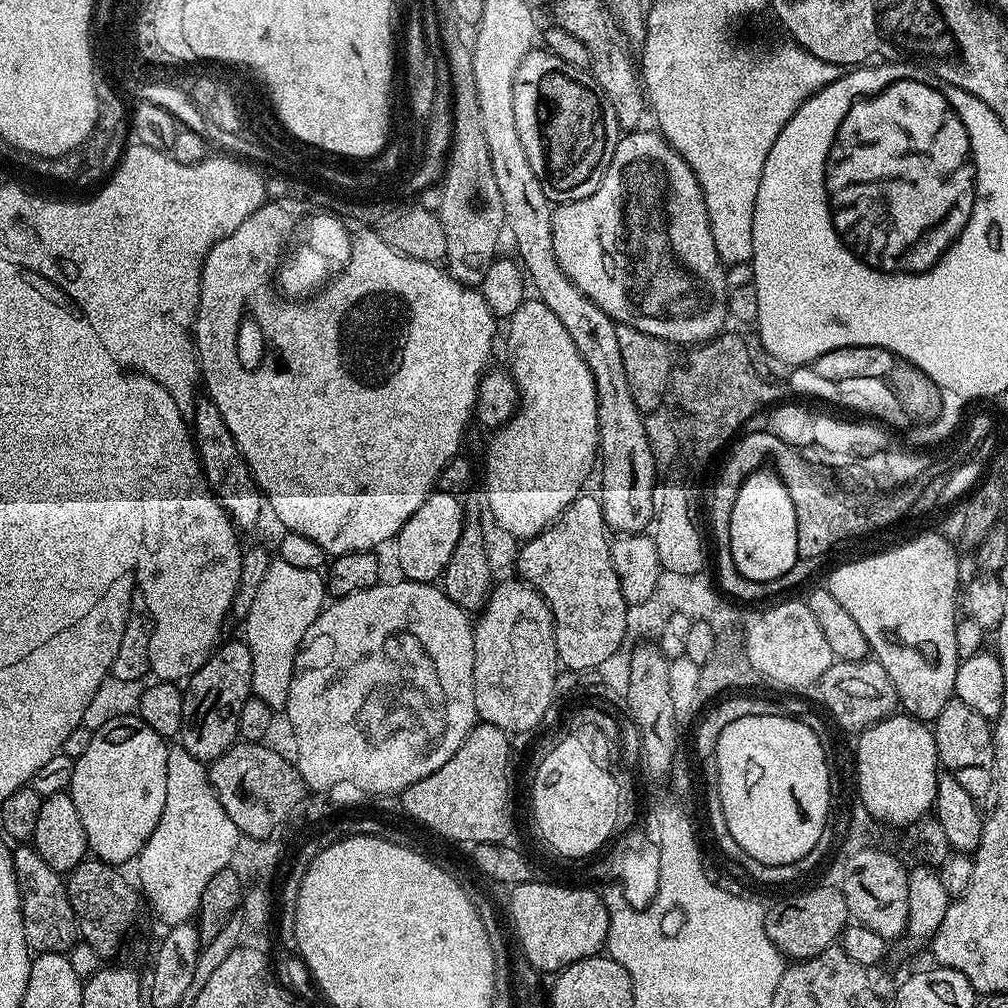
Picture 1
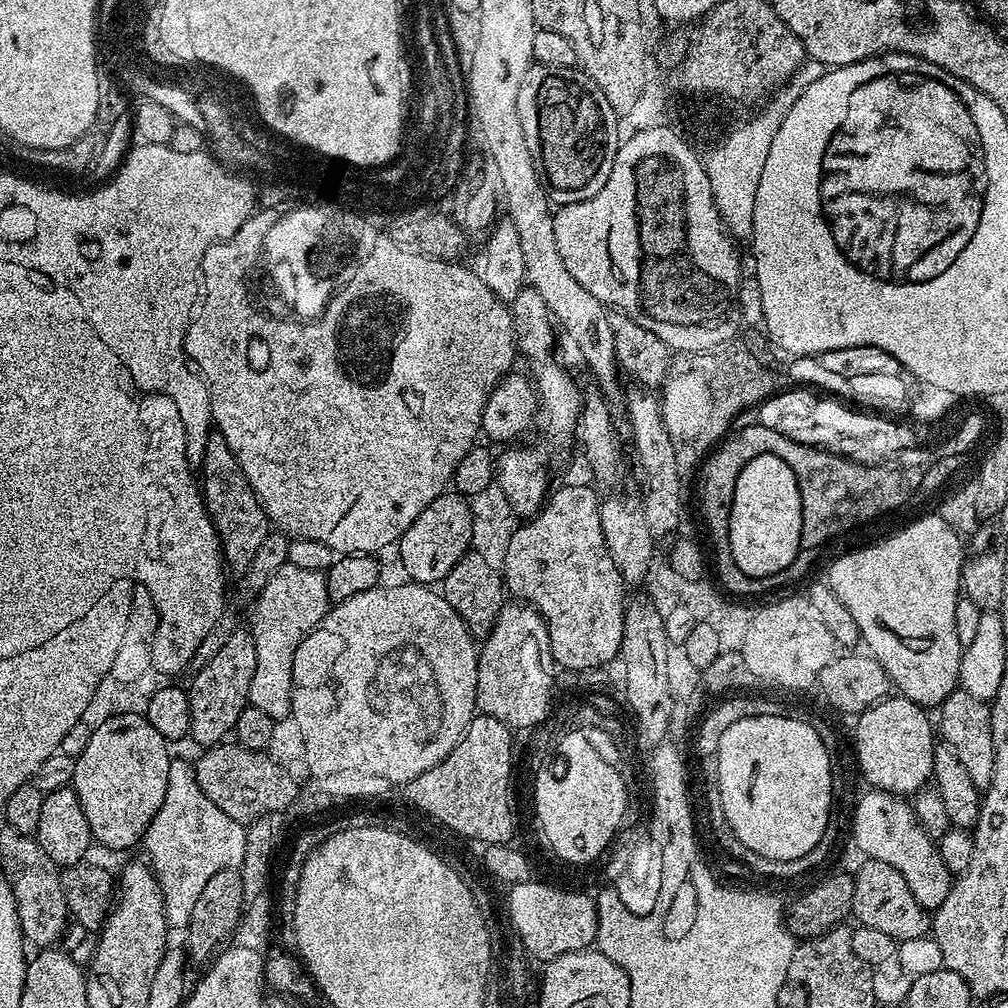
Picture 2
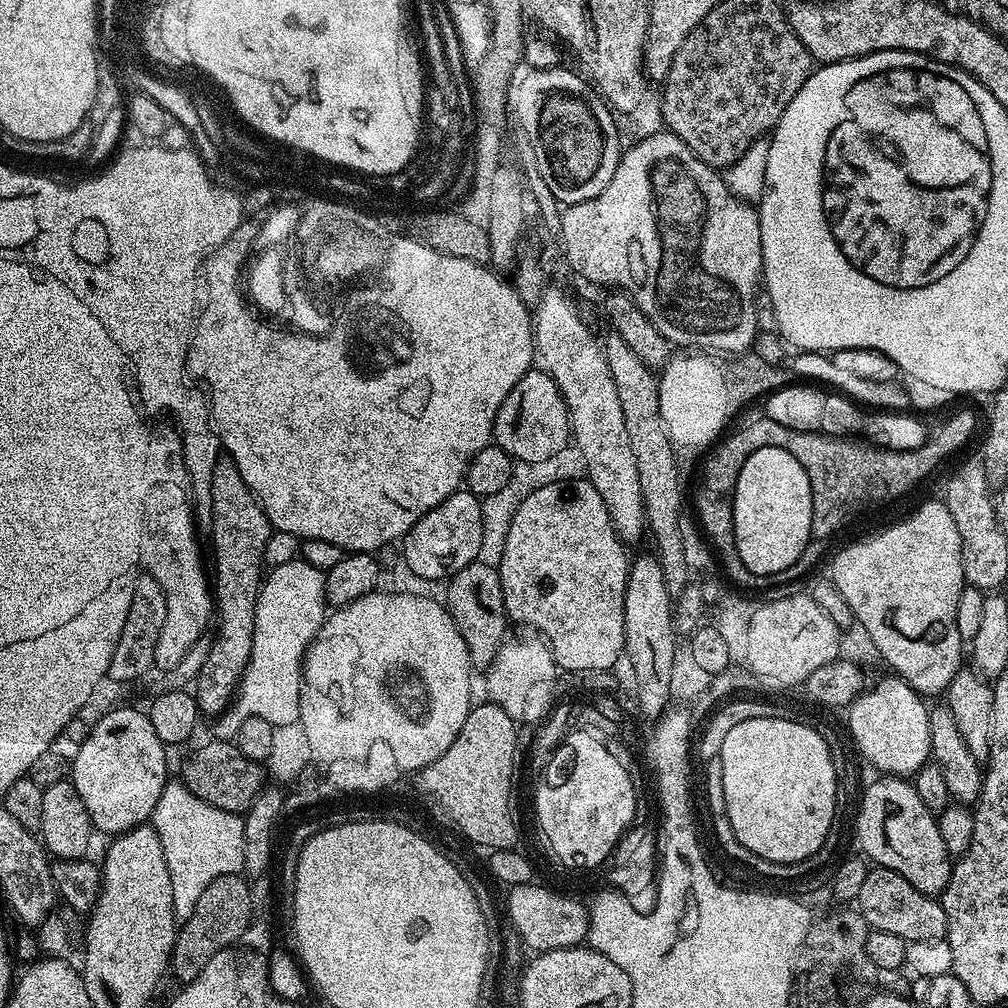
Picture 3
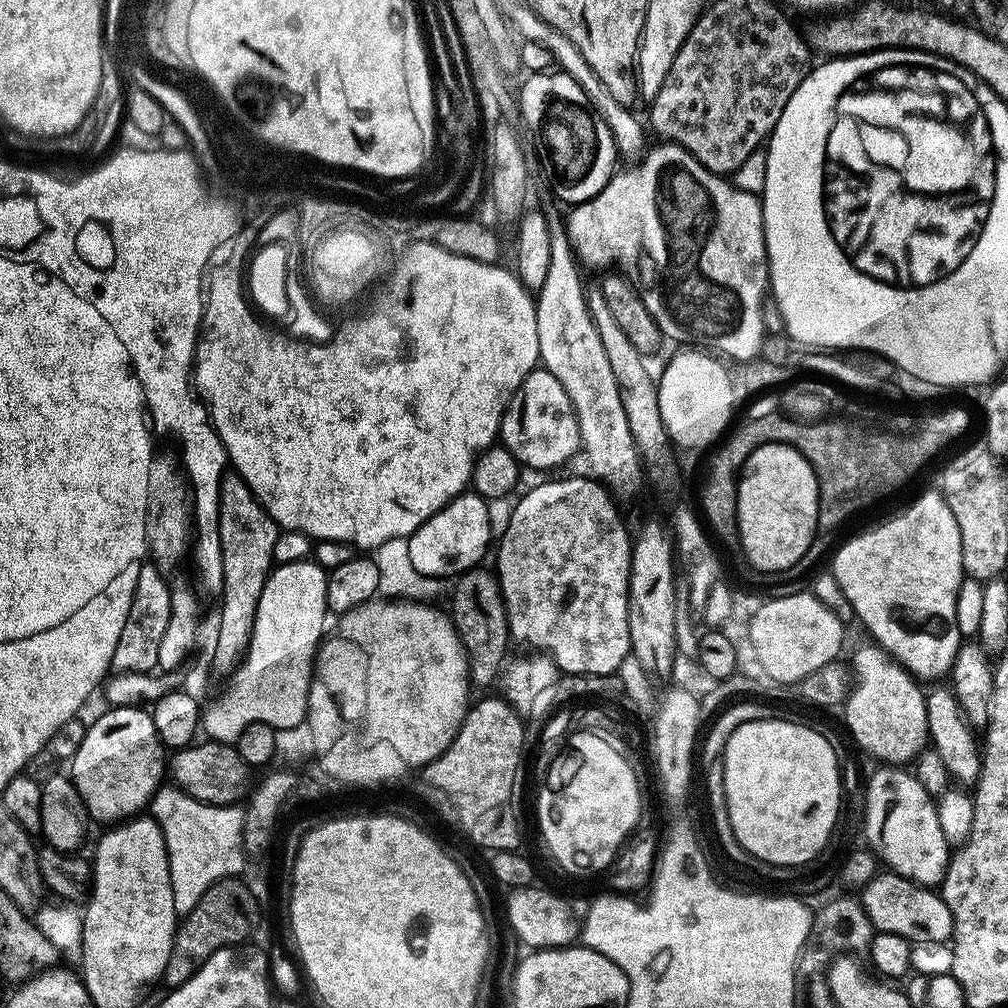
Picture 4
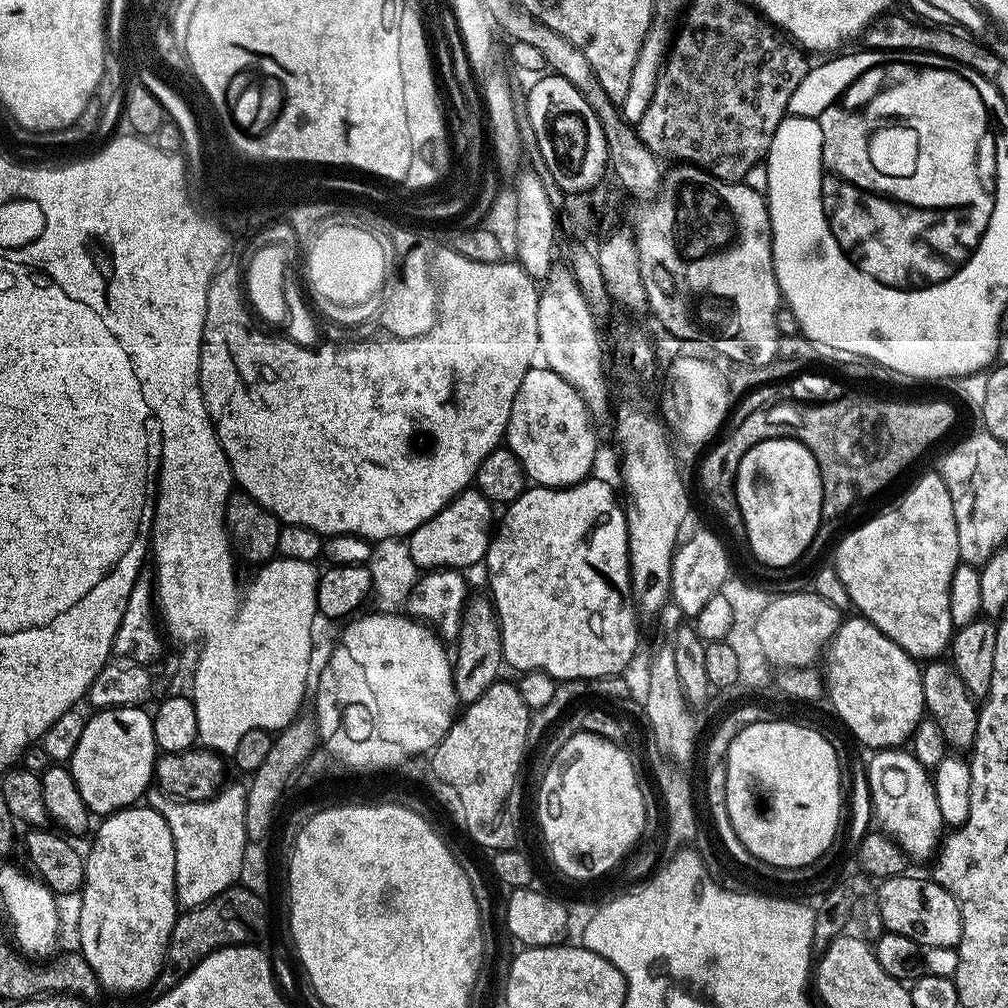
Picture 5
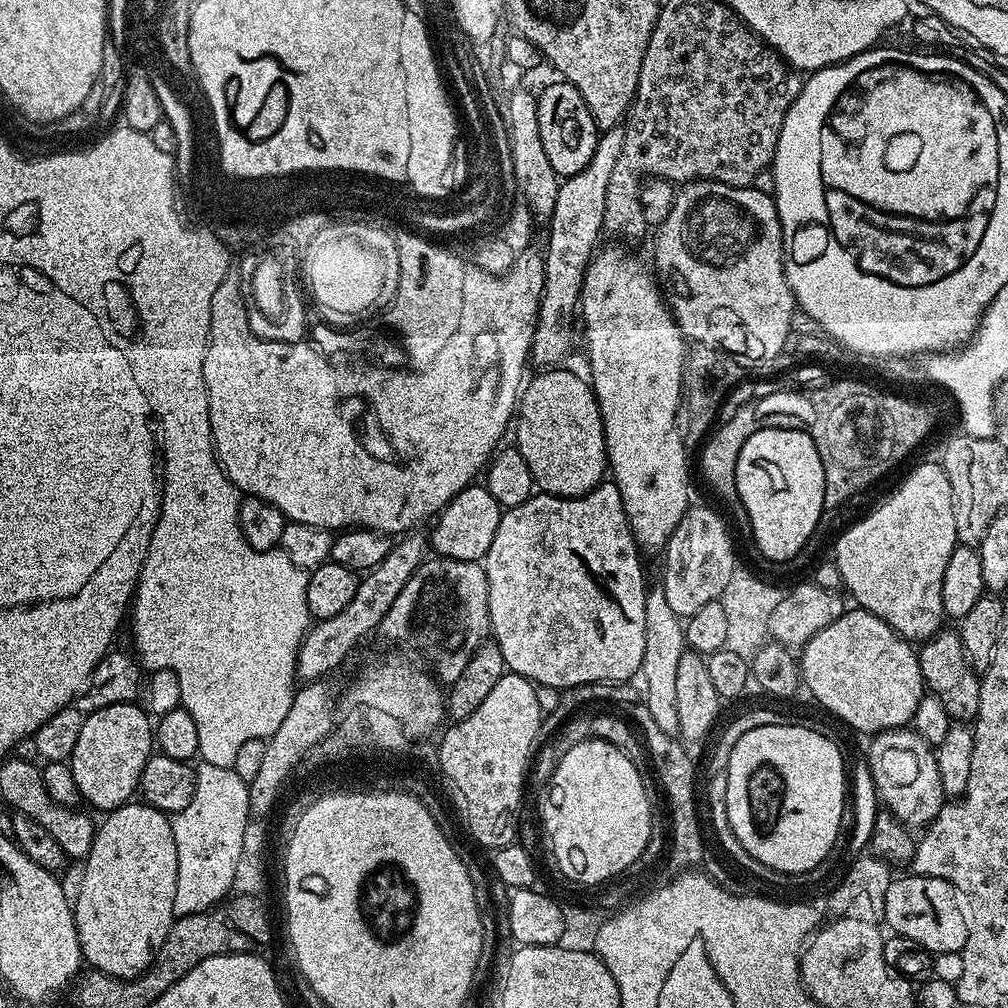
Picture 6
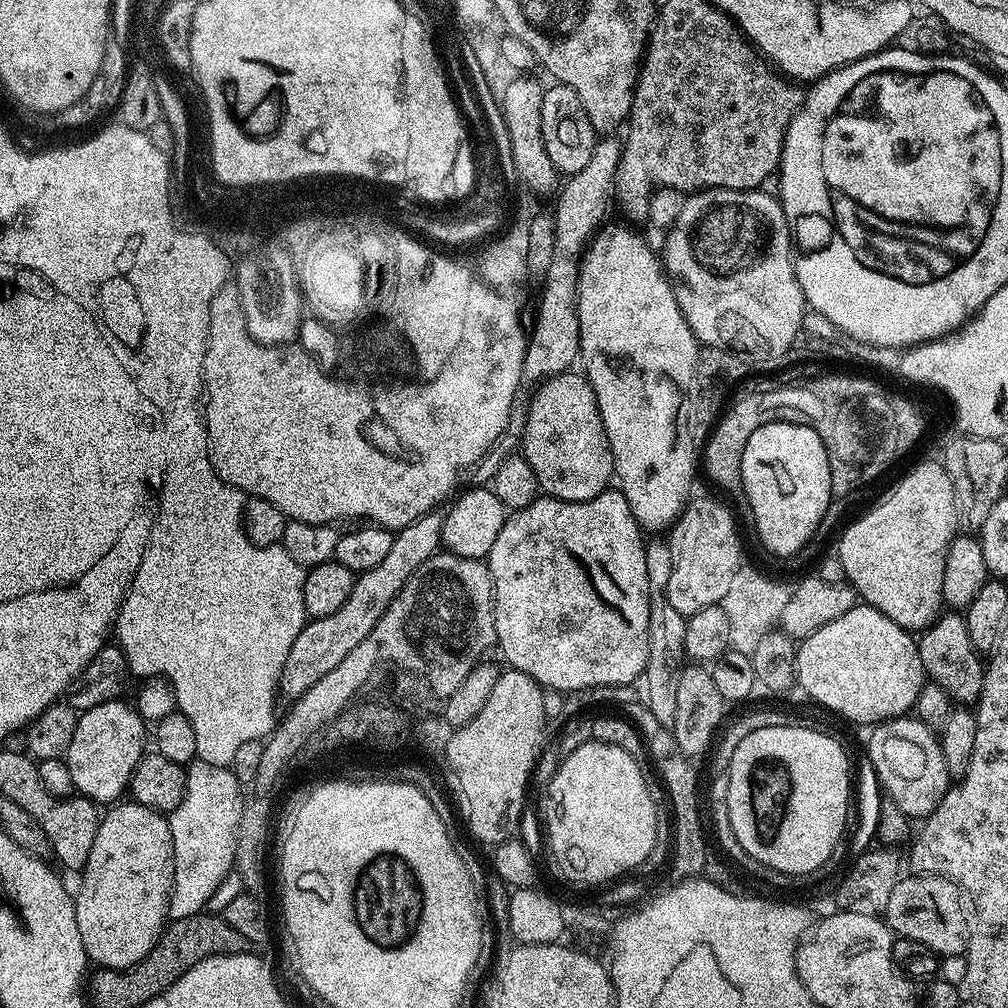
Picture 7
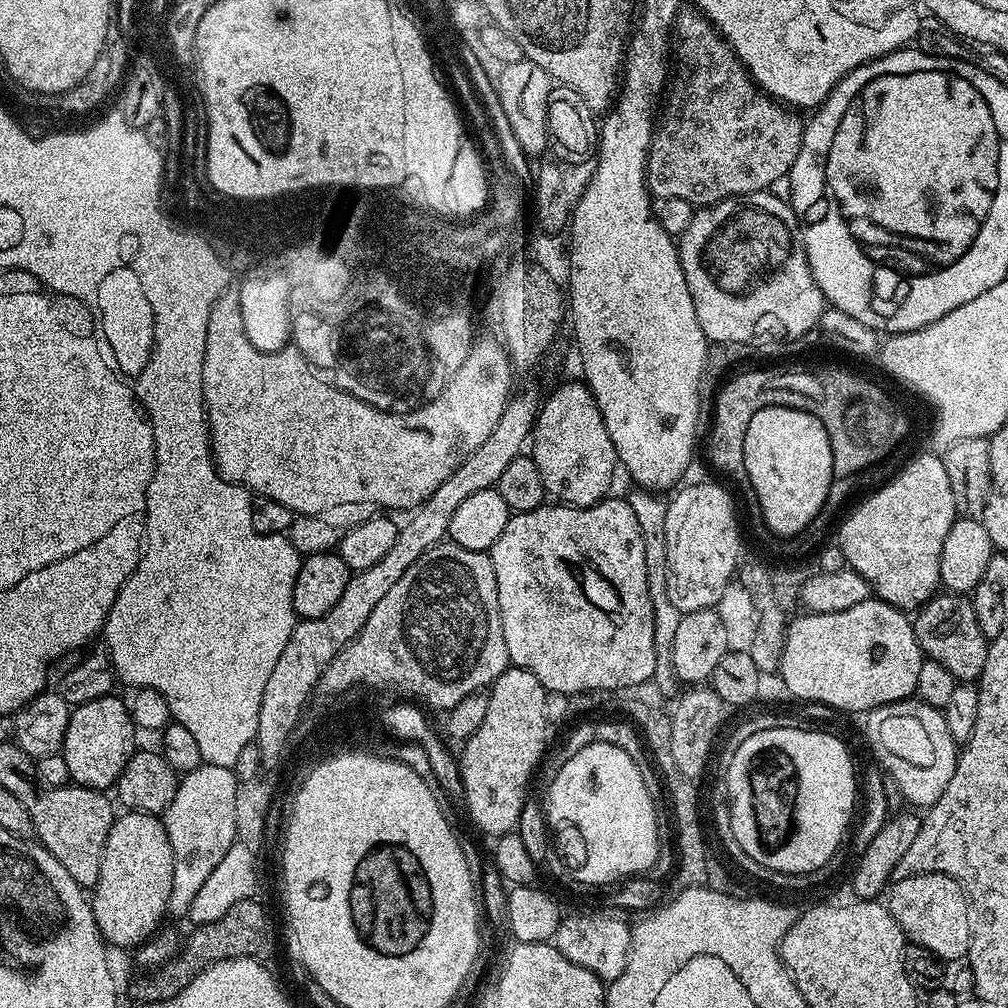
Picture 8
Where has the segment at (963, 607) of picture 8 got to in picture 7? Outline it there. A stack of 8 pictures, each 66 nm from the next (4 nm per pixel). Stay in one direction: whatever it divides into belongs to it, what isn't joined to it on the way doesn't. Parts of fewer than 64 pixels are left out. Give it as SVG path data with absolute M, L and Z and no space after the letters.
M948 610L937 616L933 624L919 633L916 649L925 673L933 683L941 684L957 705L972 706L979 701L986 664L970 640L967 619L959 611Z

